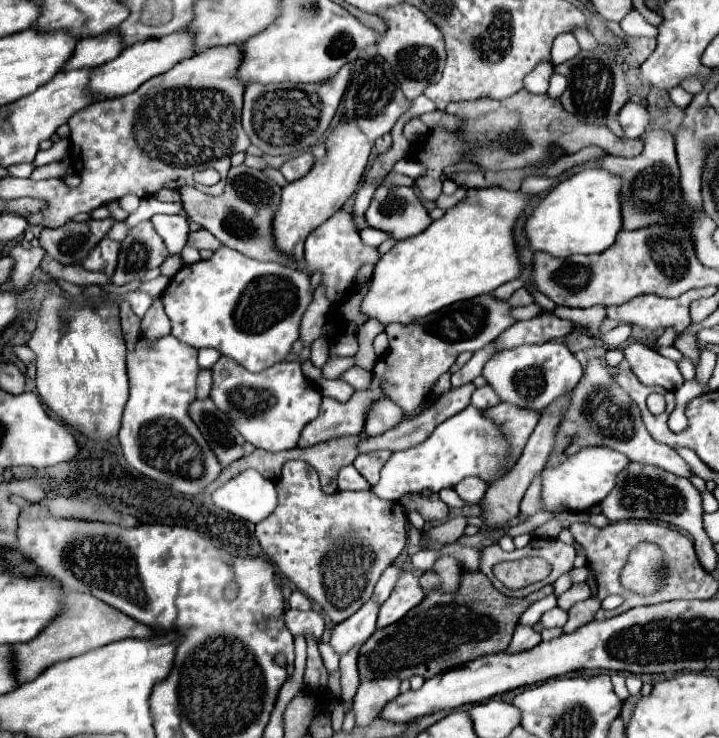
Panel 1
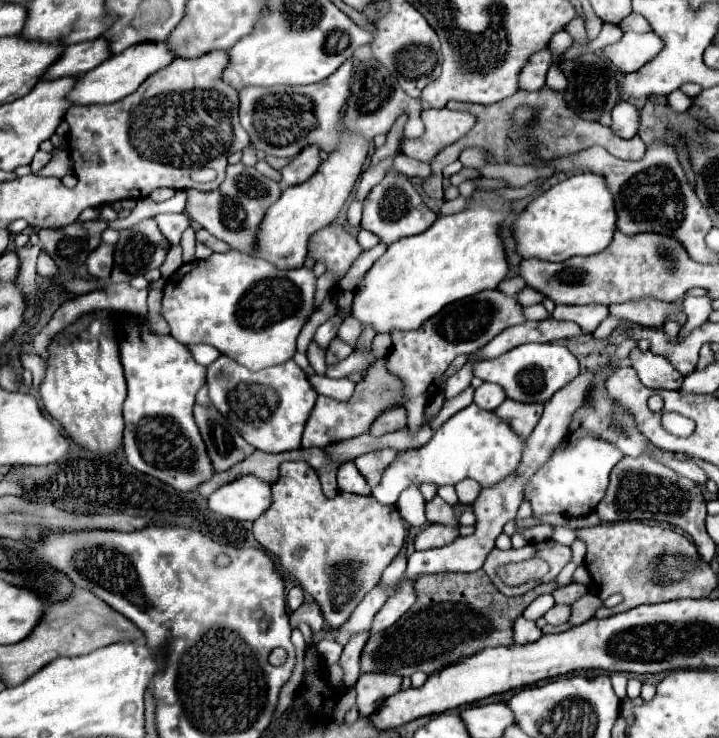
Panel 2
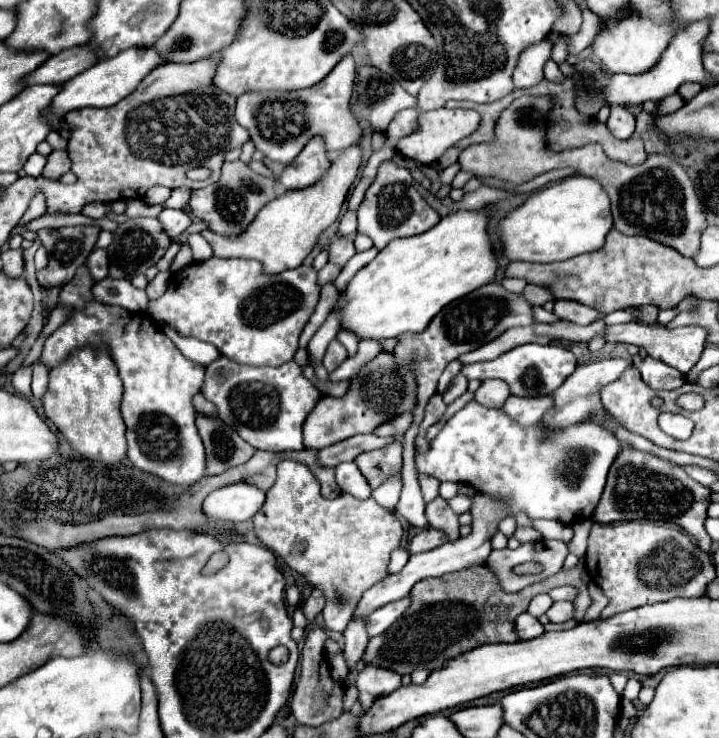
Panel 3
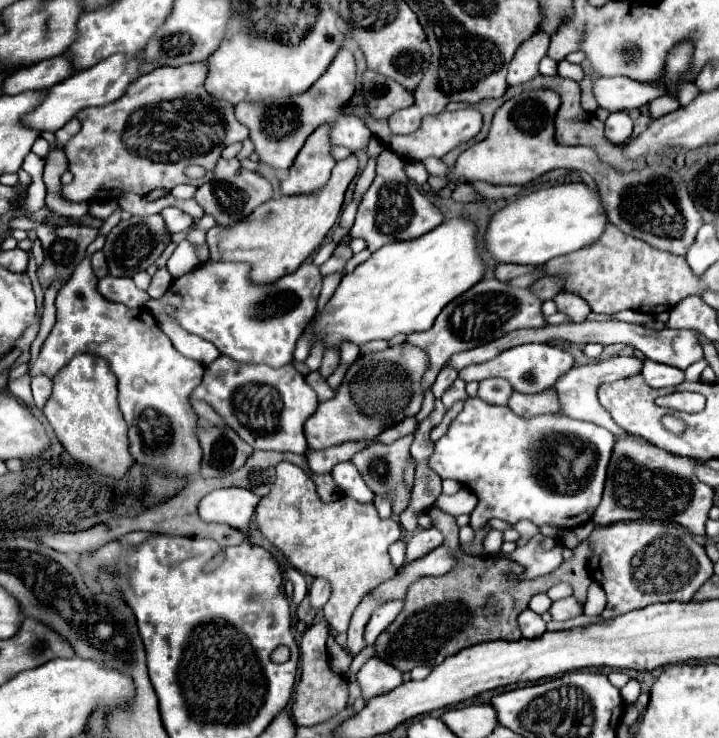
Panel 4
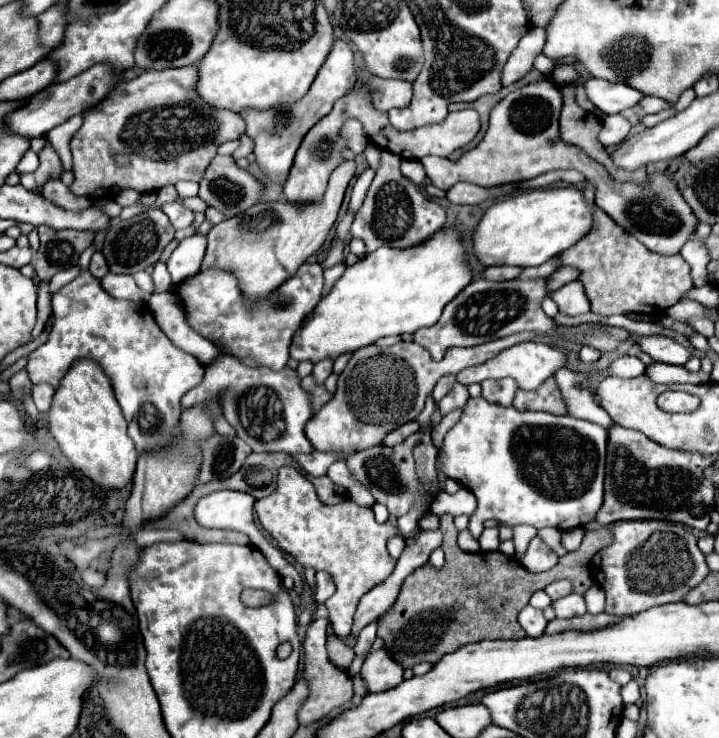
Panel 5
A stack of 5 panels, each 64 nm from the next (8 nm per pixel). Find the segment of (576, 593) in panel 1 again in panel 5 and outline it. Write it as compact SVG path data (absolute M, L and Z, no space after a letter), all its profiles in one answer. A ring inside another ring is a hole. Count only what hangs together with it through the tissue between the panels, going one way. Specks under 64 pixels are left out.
M558 580L558 582L552 582L546 590L544 590L552 600L558 600L558 598L564 598L568 594L572 594L572 584L568 580Z

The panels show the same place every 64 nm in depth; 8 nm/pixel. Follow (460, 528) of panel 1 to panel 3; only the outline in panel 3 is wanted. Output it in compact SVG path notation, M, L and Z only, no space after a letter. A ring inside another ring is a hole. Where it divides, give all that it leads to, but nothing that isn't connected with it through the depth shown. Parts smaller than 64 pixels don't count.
M432 526L422 528L412 540L410 540L410 554L418 554L418 552L426 552L432 550L436 546L442 546L448 542L448 536L442 530L436 530Z

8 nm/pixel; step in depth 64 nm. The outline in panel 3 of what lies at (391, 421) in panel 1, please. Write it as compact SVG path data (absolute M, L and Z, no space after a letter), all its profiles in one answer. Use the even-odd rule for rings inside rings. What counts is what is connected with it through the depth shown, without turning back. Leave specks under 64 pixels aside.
M404 412L400 416L396 416L396 418L380 424L374 430L374 434L376 436L402 436L410 428L410 424L412 424L412 414L410 412Z

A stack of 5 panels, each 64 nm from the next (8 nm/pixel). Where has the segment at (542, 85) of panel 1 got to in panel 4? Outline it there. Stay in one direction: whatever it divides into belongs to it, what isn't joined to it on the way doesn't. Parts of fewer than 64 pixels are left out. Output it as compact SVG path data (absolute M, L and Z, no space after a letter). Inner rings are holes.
M538 32L530 40L526 40L518 48L514 60L510 62L508 84L518 86L518 84L526 84L532 78L536 78L540 74L538 64L546 56L548 46L550 46L550 36L546 32Z

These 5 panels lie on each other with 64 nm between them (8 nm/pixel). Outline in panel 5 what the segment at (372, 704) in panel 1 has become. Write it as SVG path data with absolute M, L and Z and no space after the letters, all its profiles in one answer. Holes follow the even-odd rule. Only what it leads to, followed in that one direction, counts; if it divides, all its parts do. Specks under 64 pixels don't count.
M382 648L366 658L360 672L368 692L384 692L388 688L398 686L404 680L402 674L404 670L400 668L400 664L390 660L390 656L384 654Z

